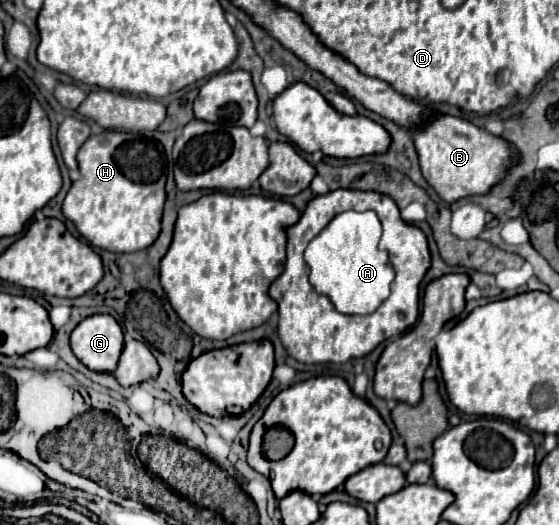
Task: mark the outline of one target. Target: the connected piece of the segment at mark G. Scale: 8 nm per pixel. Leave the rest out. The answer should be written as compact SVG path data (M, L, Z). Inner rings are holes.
M111 315L85 317L71 333L75 357L97 373L113 373L123 351L121 325Z

